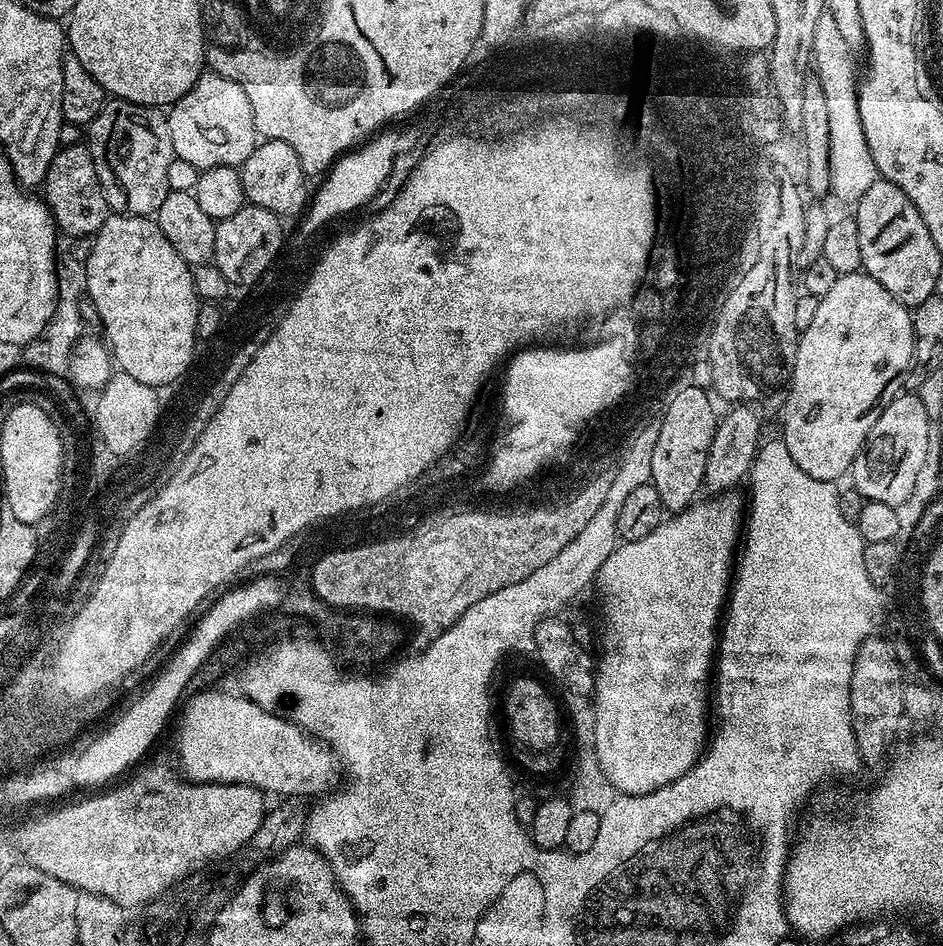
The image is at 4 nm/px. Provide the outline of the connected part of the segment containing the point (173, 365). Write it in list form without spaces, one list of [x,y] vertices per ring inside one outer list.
[[[109,214],[106,222],[98,231],[92,242],[90,250],[90,258],[83,261],[86,270],[86,286],[87,293],[94,300],[100,319],[99,327],[104,327],[102,333],[103,339],[106,341],[114,361],[115,367],[121,372],[130,374],[130,378],[138,378],[138,382],[146,382],[146,386],[157,390],[163,389],[163,384],[172,386],[178,374],[182,370],[186,370],[194,364],[195,352],[192,348],[198,344],[196,335],[196,327],[198,326],[198,310],[201,306],[201,299],[196,295],[194,290],[194,282],[192,281],[192,268],[178,254],[178,250],[174,250],[174,246],[170,246],[170,242],[166,242],[166,234],[162,234],[162,230],[156,225],[155,219],[147,216],[125,216],[123,214]]]

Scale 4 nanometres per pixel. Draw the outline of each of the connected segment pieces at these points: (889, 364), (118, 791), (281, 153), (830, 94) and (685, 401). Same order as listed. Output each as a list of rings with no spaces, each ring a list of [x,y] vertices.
[[[863,271],[839,275],[834,286],[820,298],[811,325],[799,333],[794,370],[786,388],[788,405],[784,408],[782,439],[794,462],[810,478],[836,482],[856,463],[856,455],[863,452],[870,430],[878,422],[878,414],[901,391],[900,379],[908,367],[913,367],[913,354],[912,312]]]
[[[152,764],[149,768],[144,768],[140,773],[137,774],[133,780],[128,780],[125,784],[120,784],[117,788],[115,786],[109,787],[107,790],[109,792],[104,792],[101,796],[88,796],[85,800],[80,800],[77,804],[64,804],[61,808],[56,808],[53,812],[48,812],[45,816],[40,816],[37,820],[32,820],[28,824],[28,845],[23,845],[22,848],[22,856],[25,861],[29,864],[33,864],[35,868],[38,870],[42,870],[46,874],[50,874],[52,878],[58,878],[58,882],[66,882],[70,887],[75,888],[77,892],[89,892],[90,894],[104,896],[106,899],[109,899],[110,902],[120,901],[123,904],[137,904],[142,900],[147,900],[149,896],[155,896],[156,892],[160,889],[164,888],[166,884],[171,884],[172,880],[176,880],[176,877],[184,875],[184,872],[188,872],[191,868],[196,868],[197,865],[203,864],[204,860],[211,860],[214,856],[223,855],[224,852],[231,852],[233,848],[236,848],[236,845],[244,843],[244,840],[247,840],[248,836],[252,835],[252,831],[256,828],[257,820],[259,820],[259,796],[256,796],[254,792],[251,792],[251,789],[244,788],[202,788],[199,784],[195,784],[193,780],[184,779],[183,775],[179,771],[173,770],[171,772],[170,769],[167,768],[164,764]]]
[[[261,139],[239,170],[244,199],[251,207],[270,210],[281,218],[299,217],[305,211],[310,200],[310,180],[302,170],[302,162],[298,162],[298,154],[286,142]]]
[[[827,10],[821,12],[818,23],[814,26],[814,42],[812,43],[812,56],[814,57],[814,76],[818,81],[818,87],[822,97],[822,116],[828,129],[828,158],[829,158],[829,185],[831,195],[836,195],[841,205],[846,205],[851,198],[856,201],[870,190],[870,186],[878,179],[878,173],[874,166],[874,158],[870,158],[870,146],[866,146],[866,134],[862,132],[862,118],[858,112],[858,71],[854,54],[850,46],[846,46],[840,29],[834,22],[834,18]]]
[[[688,389],[681,392],[675,404],[662,413],[658,423],[658,442],[654,446],[654,459],[650,461],[650,483],[658,490],[665,509],[675,514],[689,508],[704,488],[706,462],[714,442],[711,408],[700,392]]]

